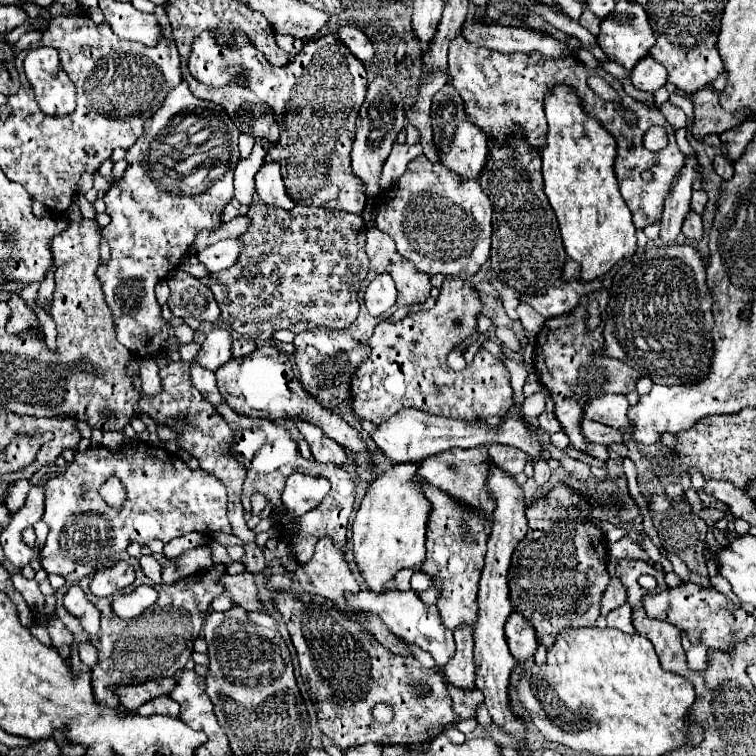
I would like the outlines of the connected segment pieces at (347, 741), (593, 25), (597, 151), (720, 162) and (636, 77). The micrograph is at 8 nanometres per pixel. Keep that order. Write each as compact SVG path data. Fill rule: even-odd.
M276 591L272 603L286 623L298 653L300 675L318 705L318 727L342 751L364 743L428 743L454 723L452 699L436 669L418 667L410 657L390 653L358 623L346 619L334 607L300 603L284 591ZM378 703L386 703L394 709L394 719L388 725L380 725L372 717L372 707Z
M584 9L582 17L580 17L580 25L586 27L592 35L598 35L598 31L600 31L600 21L598 21L598 17L594 17L588 9Z
M556 85L546 97L548 139L542 147L544 193L556 213L566 255L580 265L580 281L608 273L620 259L636 253L636 229L614 177L614 137L590 119L570 87Z
M716 155L716 157L714 157L714 171L716 171L722 179L730 179L730 177L732 177L732 163L730 163L724 155Z
M646 55L642 61L638 61L638 65L632 69L632 85L640 91L654 93L656 89L666 85L666 79L668 79L668 73L666 73L664 65L658 63L656 59L652 59L650 55Z

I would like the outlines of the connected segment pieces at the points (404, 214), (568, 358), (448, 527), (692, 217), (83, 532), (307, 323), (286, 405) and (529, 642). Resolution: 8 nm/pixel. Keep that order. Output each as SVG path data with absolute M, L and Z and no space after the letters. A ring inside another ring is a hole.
M420 155L410 161L406 173L390 189L382 191L380 205L376 209L376 227L392 237L396 251L414 263L418 271L426 275L440 273L444 277L466 277L478 273L490 257L492 203L480 189L478 181L470 181L470 185L458 185L458 177L454 177L454 173L446 173L446 169L442 169L442 163L432 163Z
M594 291L588 293L584 297L580 297L580 303L574 311L566 313L566 315L558 315L558 317L550 317L546 319L544 327L540 329L540 333L536 335L536 357L534 357L534 367L538 373L540 383L550 391L550 397L554 401L554 415L560 421L560 425L564 427L564 433L570 437L570 445L584 449L586 453L606 461L608 459L608 449L604 445L592 443L586 437L582 437L582 429L580 429L580 421L584 419L584 409L592 397L600 397L606 393L618 393L618 391L634 391L636 389L636 381L640 379L638 371L634 371L632 367L628 367L626 363L618 361L618 359L610 359L610 357L596 357L596 351L604 347L604 337L602 337L602 325L596 331L586 331L584 325L584 311L586 311L586 303L590 299L596 299L600 303L602 313L606 311L606 301L608 301L608 293L602 291Z
M424 483L424 489L426 489L426 499L432 503L432 513L426 533L426 561L422 563L420 571L430 575L440 589L436 607L440 611L446 629L454 631L460 625L474 627L478 619L476 591L484 565L486 539L490 535L492 517L484 517L482 511L456 503L452 497L448 497L440 489L434 489L428 483Z
M688 213L686 215L686 221L682 225L682 233L686 235L686 239L694 239L694 241L700 241L704 231L702 231L702 217L696 215L696 213Z
M126 443L118 453L104 447L78 451L66 473L46 481L44 497L46 511L42 519L48 523L50 533L40 551L40 563L46 573L62 575L66 581L80 581L106 565L114 565L132 541L160 539L168 543L192 531L232 533L222 481L202 469L186 467L178 455L148 443ZM112 475L118 475L126 489L122 507L110 507L98 493L100 485Z
M254 203L248 213L250 225L244 235L238 237L244 249L238 261L224 271L210 273L208 287L220 307L226 323L238 333L254 341L266 341L278 329L302 333L306 329L346 329L358 317L356 295L368 273L366 255L366 225L360 215L336 211L328 207L296 205L290 211L274 209L274 205Z
M260 347L260 349L256 349L254 353L250 353L246 357L230 359L226 365L222 365L222 369L216 371L216 381L218 381L218 389L224 397L224 401L240 415L264 417L264 419L270 419L270 421L300 419L300 421L308 421L316 427L322 427L322 433L326 437L334 439L336 443L340 443L348 451L354 451L360 479L364 483L374 481L374 477L370 473L370 467L368 467L372 459L366 453L358 431L354 427L350 427L340 415L328 411L324 405L314 401L314 397L310 397L302 389L298 377L292 371L290 359L282 351L276 351L274 347Z
M512 613L506 621L506 643L510 647L512 657L518 663L532 659L536 653L538 643L536 643L534 629L530 627L530 623L520 613Z

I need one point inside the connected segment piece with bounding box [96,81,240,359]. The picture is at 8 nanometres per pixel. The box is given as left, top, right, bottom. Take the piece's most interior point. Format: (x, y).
(154, 222)

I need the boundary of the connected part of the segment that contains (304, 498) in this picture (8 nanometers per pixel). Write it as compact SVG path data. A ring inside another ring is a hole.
M302 473L290 475L282 493L286 509L278 513L278 517L300 517L306 511L312 511L328 491L330 483L324 477L312 477Z

